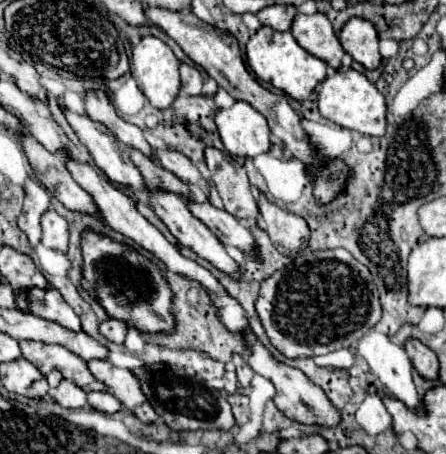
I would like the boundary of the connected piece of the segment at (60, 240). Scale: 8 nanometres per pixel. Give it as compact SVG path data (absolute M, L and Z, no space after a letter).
M54 209L42 215L42 245L68 253L68 223Z

